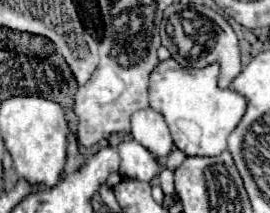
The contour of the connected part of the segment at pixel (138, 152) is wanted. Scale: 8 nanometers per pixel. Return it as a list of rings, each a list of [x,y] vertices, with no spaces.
[[[123,142],[117,146],[121,168],[119,174],[125,180],[139,180],[139,182],[151,182],[159,174],[157,160],[149,154],[147,148],[143,148],[139,142]]]

